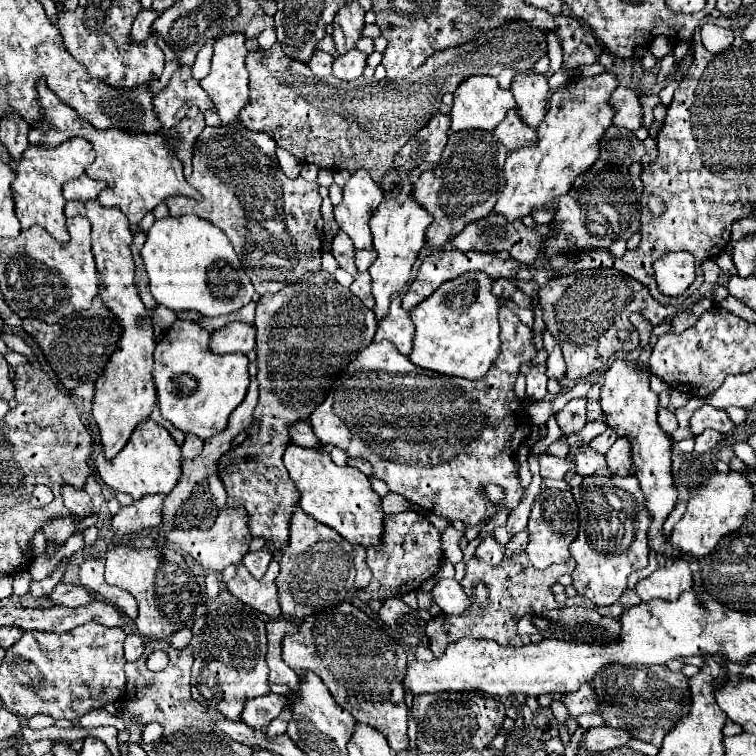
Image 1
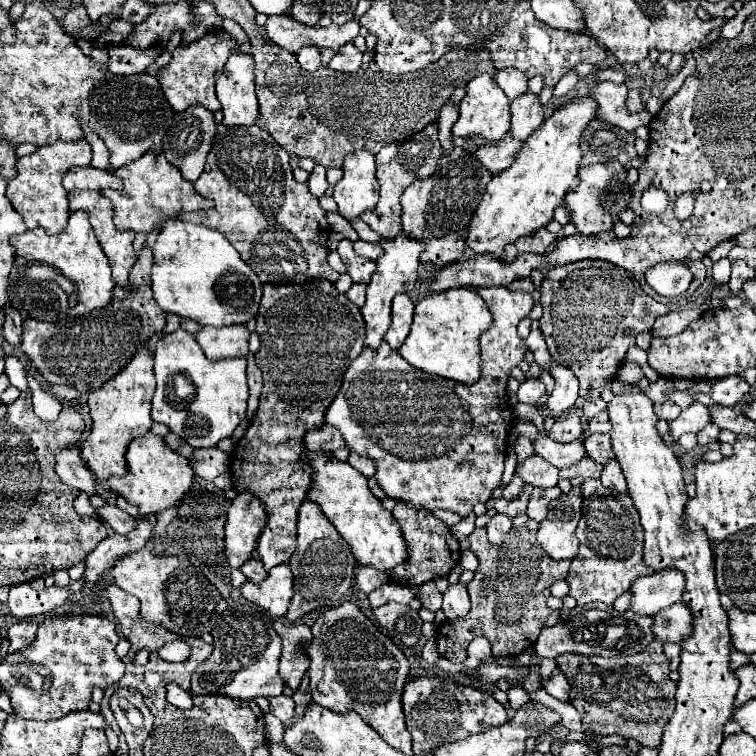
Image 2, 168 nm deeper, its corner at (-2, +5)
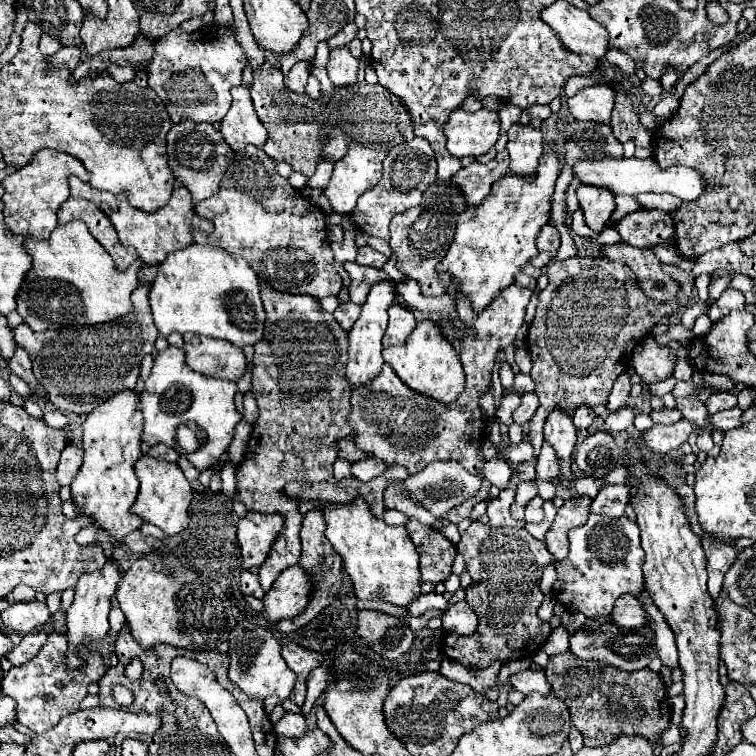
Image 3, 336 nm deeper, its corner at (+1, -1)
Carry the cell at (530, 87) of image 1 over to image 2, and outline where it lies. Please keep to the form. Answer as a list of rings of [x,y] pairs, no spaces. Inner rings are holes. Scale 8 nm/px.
[[[526,93],[524,97],[514,99],[512,107],[512,119],[510,119],[510,135],[526,141],[544,121],[544,107],[540,105],[538,97],[532,93]]]

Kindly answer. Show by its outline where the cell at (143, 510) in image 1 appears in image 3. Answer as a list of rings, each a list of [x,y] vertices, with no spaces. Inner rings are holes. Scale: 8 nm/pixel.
[[[107,559],[107,563],[93,573],[81,575],[79,583],[75,585],[75,599],[71,603],[71,607],[67,609],[67,637],[69,637],[69,649],[67,649],[67,665],[69,667],[79,667],[83,665],[83,661],[79,659],[77,647],[91,643],[91,641],[99,641],[107,635],[109,631],[109,609],[111,609],[111,597],[117,589],[117,583],[121,579],[121,571],[115,559]]]

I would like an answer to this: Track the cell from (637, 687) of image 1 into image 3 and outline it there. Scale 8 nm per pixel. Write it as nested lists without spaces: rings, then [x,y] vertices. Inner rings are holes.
[[[571,651],[551,655],[547,679],[569,713],[573,725],[581,731],[587,747],[599,747],[615,741],[619,735],[639,735],[657,743],[671,723],[671,707],[663,677],[647,667],[639,671],[619,671],[597,661],[581,661]]]

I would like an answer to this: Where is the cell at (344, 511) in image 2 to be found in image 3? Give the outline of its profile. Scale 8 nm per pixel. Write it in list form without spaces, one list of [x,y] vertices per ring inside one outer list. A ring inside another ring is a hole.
[[[363,497],[349,503],[329,503],[323,507],[327,529],[325,535],[343,557],[357,599],[381,599],[393,605],[407,605],[419,597],[419,553],[405,527],[391,527],[377,519]]]

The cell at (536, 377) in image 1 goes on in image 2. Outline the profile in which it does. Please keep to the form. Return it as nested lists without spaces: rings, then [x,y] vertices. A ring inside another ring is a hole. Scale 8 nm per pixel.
[[[540,379],[522,381],[522,385],[518,389],[518,403],[534,405],[544,395],[544,391],[546,391],[546,387],[544,387],[544,383],[540,383]]]

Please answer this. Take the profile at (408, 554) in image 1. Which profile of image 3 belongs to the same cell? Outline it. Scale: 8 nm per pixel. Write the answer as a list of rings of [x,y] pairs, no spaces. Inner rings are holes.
[[[409,519],[405,529],[421,555],[421,583],[439,583],[451,575],[453,559],[457,555],[455,545],[445,539],[435,527],[423,525],[417,519]]]

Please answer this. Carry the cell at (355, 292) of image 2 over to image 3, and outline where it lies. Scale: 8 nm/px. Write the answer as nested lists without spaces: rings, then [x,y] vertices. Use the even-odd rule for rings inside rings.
[[[343,301],[337,309],[335,309],[335,319],[341,323],[341,327],[343,329],[351,329],[353,327],[353,323],[357,321],[357,317],[359,317],[359,305],[357,303],[351,303],[351,301]]]

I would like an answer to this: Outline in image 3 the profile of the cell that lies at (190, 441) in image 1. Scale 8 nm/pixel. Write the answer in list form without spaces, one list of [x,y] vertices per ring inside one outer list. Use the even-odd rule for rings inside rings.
[[[155,445],[155,447],[151,447],[149,455],[151,455],[151,457],[155,457],[155,459],[171,461],[171,463],[177,463],[177,459],[179,459],[179,453],[177,453],[175,449],[167,447],[167,445]]]

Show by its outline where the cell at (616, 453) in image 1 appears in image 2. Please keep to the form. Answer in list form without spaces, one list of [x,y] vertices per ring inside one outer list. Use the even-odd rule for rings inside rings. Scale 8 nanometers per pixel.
[[[610,461],[604,471],[602,471],[602,485],[606,489],[612,489],[614,493],[624,493],[626,491],[626,481],[624,481],[624,473],[620,469],[620,465],[616,461]]]

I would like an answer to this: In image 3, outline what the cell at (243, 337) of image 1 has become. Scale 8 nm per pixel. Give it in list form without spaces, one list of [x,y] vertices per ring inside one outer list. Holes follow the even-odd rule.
[[[183,335],[183,351],[187,365],[203,375],[219,377],[237,383],[245,373],[245,355],[225,339],[211,339],[205,335]]]

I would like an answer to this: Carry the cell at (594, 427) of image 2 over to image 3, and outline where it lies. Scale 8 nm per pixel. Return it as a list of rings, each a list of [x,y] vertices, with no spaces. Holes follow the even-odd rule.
[[[623,407],[623,409],[615,411],[615,413],[609,413],[605,417],[605,429],[611,431],[611,433],[619,433],[619,431],[629,429],[633,425],[633,419],[635,419],[633,413],[635,413],[633,407]]]

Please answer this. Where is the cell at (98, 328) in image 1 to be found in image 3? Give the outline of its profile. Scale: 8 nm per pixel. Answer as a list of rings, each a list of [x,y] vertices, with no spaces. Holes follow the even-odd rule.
[[[137,283],[135,291],[131,293],[133,311],[127,313],[123,319],[79,327],[79,329],[59,329],[59,331],[31,331],[27,323],[21,323],[13,333],[17,345],[25,347],[31,363],[33,373],[49,393],[49,401],[63,411],[71,413],[89,413],[97,405],[101,405],[111,395],[135,387],[135,381],[141,371],[141,359],[147,353],[155,353],[155,339],[159,335],[151,307],[149,307],[149,285]]]

